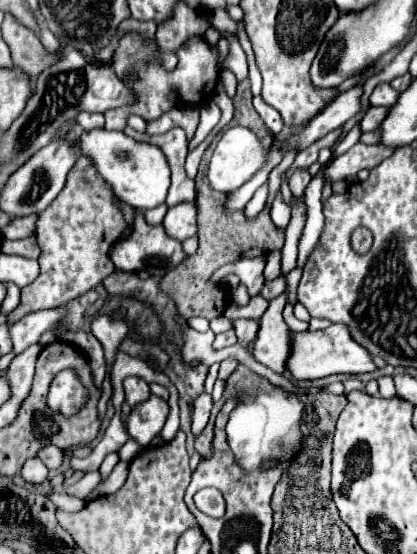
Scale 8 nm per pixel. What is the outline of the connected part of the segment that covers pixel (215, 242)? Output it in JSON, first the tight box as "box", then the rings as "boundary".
{"box":[161,143,283,319],"boundary":[[[215,143],[205,151],[203,161],[199,165],[199,173],[195,177],[199,249],[195,255],[189,255],[183,263],[179,263],[175,269],[171,269],[163,277],[163,283],[161,283],[161,289],[175,299],[175,303],[185,319],[191,319],[191,317],[213,319],[223,315],[229,297],[219,283],[208,282],[213,271],[223,265],[237,262],[239,259],[254,258],[275,251],[277,241],[281,245],[281,237],[283,237],[283,231],[275,229],[267,209],[253,221],[247,221],[243,217],[243,213],[233,213],[233,215],[223,213],[223,203],[225,203],[227,195],[223,195],[219,191],[211,191],[211,185],[207,183],[207,177],[205,177],[207,175],[207,157],[211,157],[213,147],[215,147]]]}

